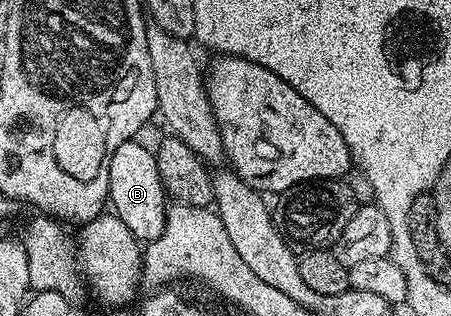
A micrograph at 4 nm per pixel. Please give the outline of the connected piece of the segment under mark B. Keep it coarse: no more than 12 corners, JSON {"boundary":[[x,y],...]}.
{"boundary":[[127,140],[109,162],[110,211],[161,238],[169,197],[155,153]]}

